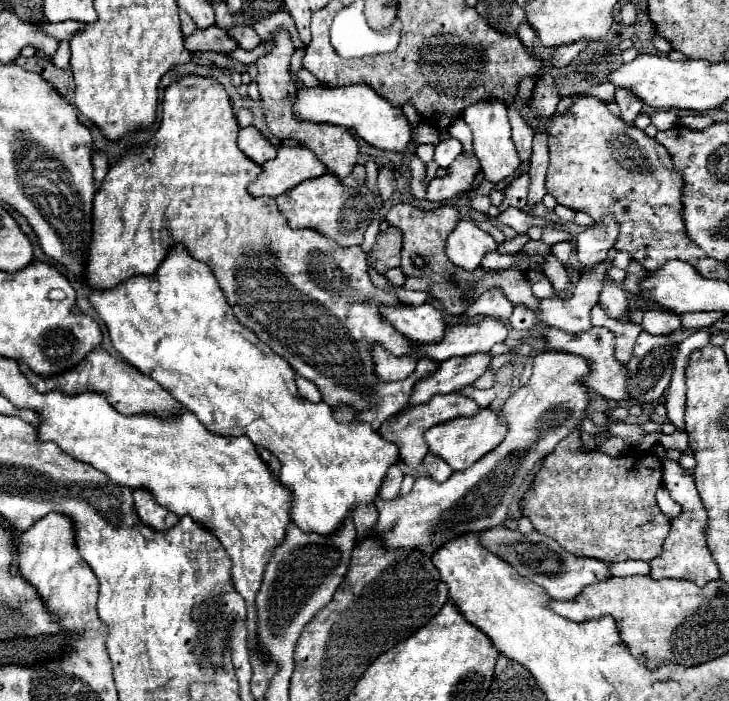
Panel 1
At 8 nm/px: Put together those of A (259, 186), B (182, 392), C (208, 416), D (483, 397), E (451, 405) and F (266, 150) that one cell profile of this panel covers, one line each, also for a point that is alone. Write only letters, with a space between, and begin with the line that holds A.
A
B C
D
E
F

